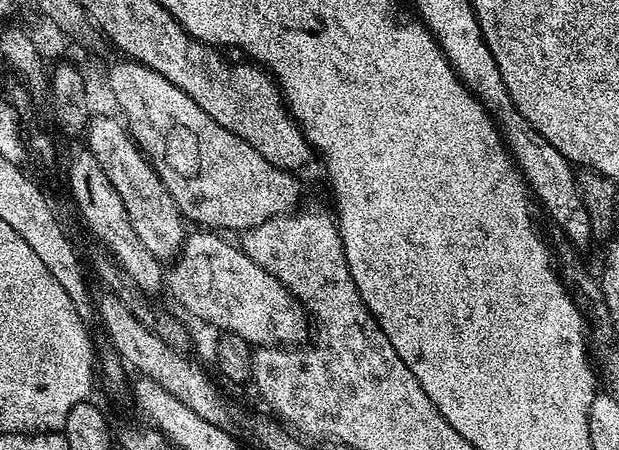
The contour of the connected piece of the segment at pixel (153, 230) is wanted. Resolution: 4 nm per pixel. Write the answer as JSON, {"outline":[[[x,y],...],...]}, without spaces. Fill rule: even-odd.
{"outline":[[[105,114],[98,118],[97,115],[90,117],[83,142],[91,156],[99,160],[99,168],[103,168],[107,180],[111,180],[111,188],[119,192],[119,200],[123,200],[123,208],[127,208],[127,220],[131,220],[131,228],[135,228],[135,236],[143,240],[147,252],[159,260],[176,258],[181,253],[181,245],[185,243],[186,223],[148,159],[133,143],[133,137],[125,129],[122,119],[117,116],[108,118]]]}

